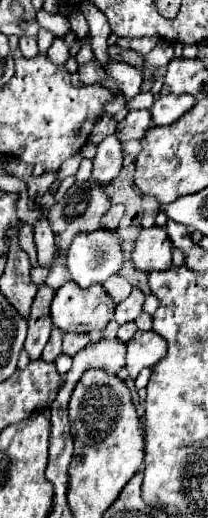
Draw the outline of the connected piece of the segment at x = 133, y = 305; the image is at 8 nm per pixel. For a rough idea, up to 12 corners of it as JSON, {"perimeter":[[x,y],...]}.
{"perimeter":[[134,288],[116,306],[118,324],[136,320],[142,312],[144,294]]}

